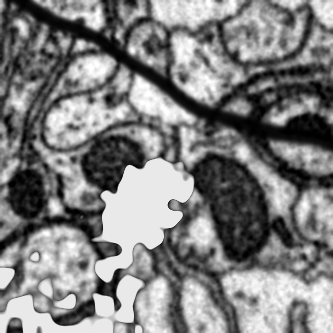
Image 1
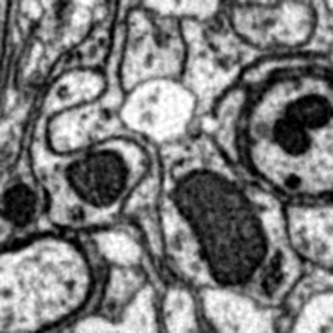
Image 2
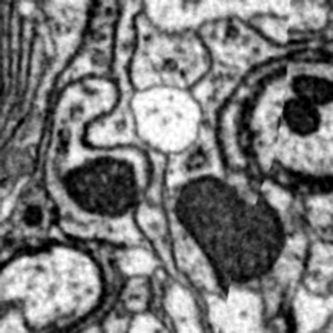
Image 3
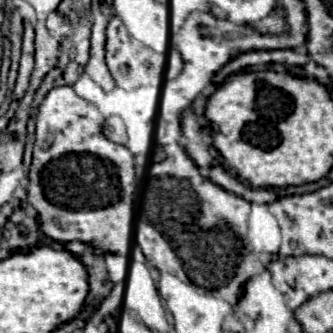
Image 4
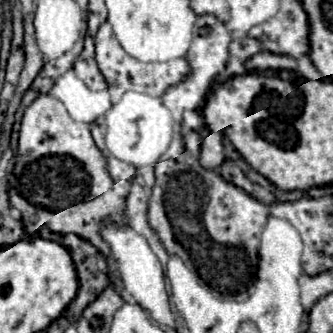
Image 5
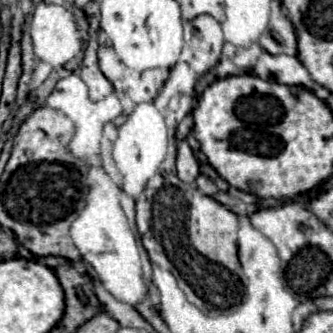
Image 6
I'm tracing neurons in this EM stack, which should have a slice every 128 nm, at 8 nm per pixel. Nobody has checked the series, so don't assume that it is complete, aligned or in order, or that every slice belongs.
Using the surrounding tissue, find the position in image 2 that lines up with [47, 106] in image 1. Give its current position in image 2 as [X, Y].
[43, 114]

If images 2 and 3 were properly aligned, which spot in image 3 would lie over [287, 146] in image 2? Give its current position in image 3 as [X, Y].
[303, 124]

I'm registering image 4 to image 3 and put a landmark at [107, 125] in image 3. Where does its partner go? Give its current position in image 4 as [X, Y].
[95, 123]

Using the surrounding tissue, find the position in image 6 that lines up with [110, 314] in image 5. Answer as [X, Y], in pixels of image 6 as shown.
[108, 329]

